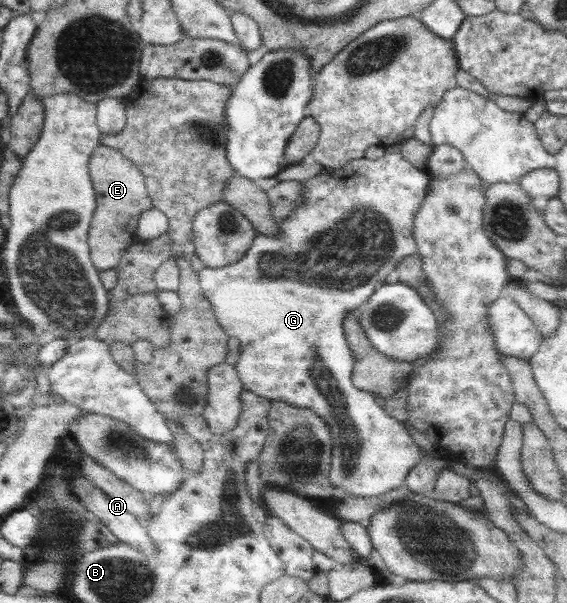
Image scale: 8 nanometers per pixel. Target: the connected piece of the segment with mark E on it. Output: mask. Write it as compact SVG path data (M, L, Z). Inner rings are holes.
M99 144L90 157L89 173L97 205L87 240L91 262L99 271L116 269L123 252L140 240L136 235L138 218L142 212L152 208L152 202L140 169L119 150Z

